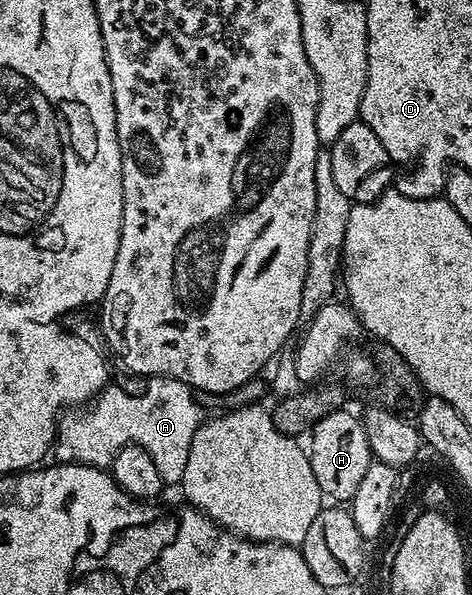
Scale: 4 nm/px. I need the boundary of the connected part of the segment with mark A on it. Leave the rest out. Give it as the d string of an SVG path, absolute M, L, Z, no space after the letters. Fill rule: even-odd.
M151 377L146 383L147 388L140 395L130 395L108 385L82 409L68 410L57 424L54 458L61 463L84 463L91 468L107 469L121 448L135 443L153 457L153 465L157 465L164 484L182 484L185 464L189 461L189 445L193 445L193 433L204 423L205 414L188 383L170 377Z

